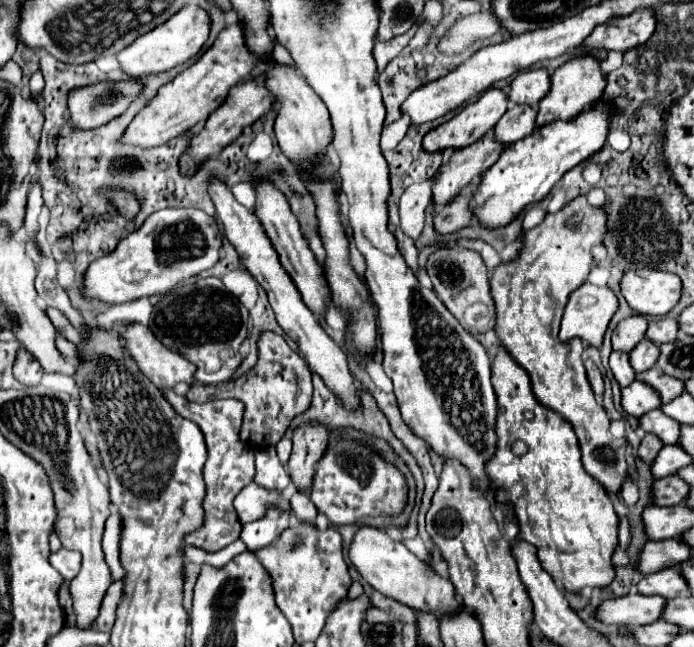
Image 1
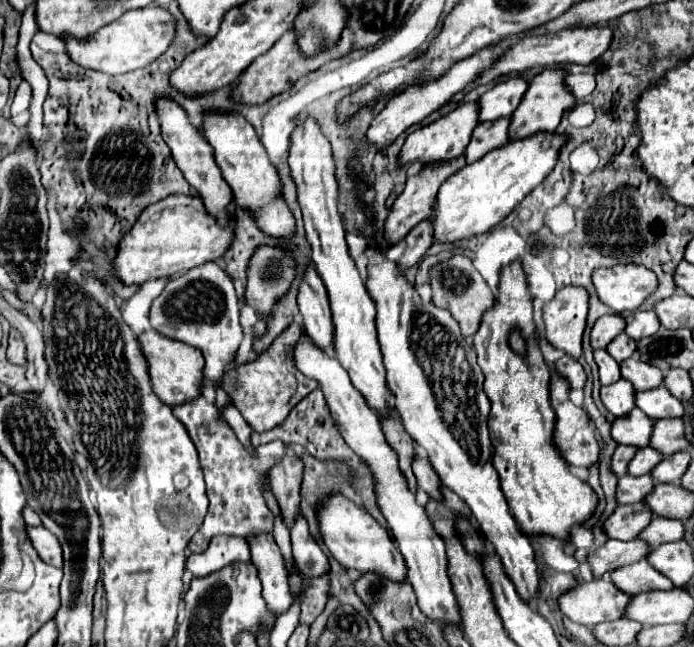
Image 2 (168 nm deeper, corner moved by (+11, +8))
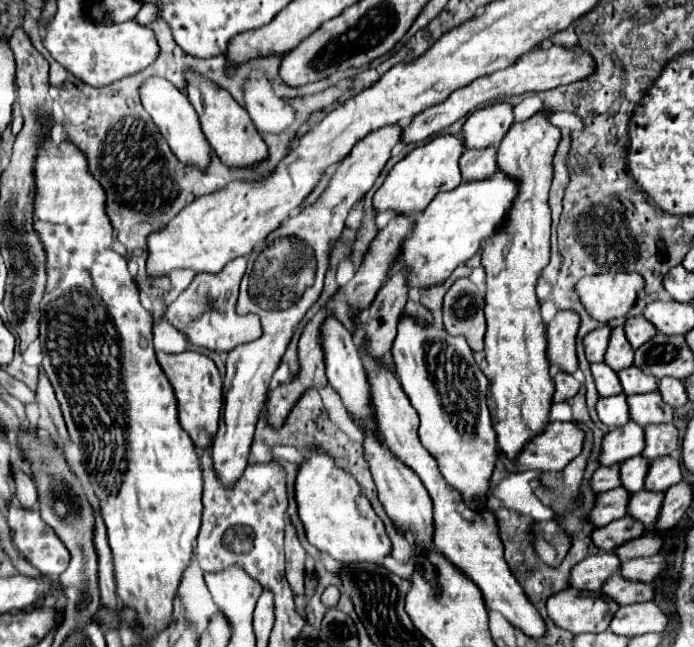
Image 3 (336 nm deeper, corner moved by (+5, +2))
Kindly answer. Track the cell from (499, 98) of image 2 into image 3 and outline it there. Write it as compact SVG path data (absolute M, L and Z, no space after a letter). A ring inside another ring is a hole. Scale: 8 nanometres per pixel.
M493 104L473 112L463 124L461 138L467 150L483 150L497 146L513 124L511 104Z

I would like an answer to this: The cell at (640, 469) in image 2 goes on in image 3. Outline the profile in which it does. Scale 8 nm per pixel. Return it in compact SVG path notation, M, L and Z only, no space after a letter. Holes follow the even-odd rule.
M635 456L635 458L629 458L627 462L623 462L621 464L621 474L619 474L621 486L627 492L643 490L643 480L645 480L647 468L649 468L649 460L645 460L643 456Z

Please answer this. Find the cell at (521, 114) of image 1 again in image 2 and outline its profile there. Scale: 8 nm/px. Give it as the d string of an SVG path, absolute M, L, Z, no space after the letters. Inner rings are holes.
M501 118L501 120L479 124L473 130L473 138L471 138L471 142L469 142L467 150L465 150L467 164L479 160L489 150L499 148L505 142L509 142L509 118Z

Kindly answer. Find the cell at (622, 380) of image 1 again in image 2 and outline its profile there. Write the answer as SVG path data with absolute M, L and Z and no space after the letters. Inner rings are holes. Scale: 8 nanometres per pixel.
M595 350L595 362L599 366L601 384L613 384L613 382L621 380L619 364L617 364L617 360L613 360L613 356L609 356L607 350Z

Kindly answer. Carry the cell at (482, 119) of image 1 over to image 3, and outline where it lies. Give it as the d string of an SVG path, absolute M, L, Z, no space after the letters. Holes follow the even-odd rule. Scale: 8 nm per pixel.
M437 136L425 146L415 148L411 154L407 154L401 162L393 166L389 176L385 178L383 186L373 196L373 210L375 214L383 210L393 210L395 214L415 218L417 212L425 210L427 204L435 198L439 192L455 190L461 184L461 172L459 172L459 156L463 154L465 146L459 136Z

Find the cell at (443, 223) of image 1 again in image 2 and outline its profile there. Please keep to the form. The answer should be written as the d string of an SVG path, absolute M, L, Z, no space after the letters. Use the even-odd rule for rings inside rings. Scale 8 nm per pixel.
M425 218L407 234L407 250L403 252L403 256L399 260L399 268L405 270L405 268L417 264L425 256L425 252L431 244L433 244L433 222L429 218Z

